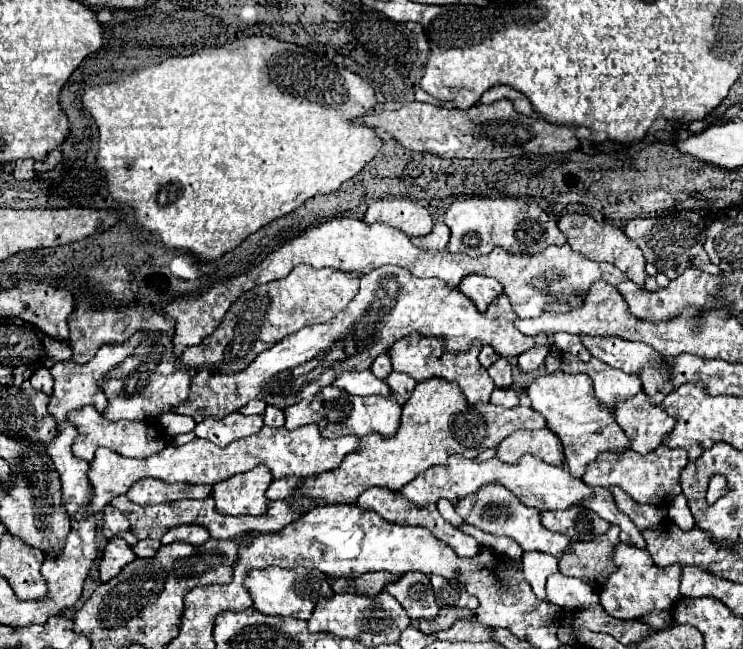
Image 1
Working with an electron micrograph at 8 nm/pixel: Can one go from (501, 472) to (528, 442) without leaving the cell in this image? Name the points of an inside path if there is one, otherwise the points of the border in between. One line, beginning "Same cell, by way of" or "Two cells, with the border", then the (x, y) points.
Two cells, with the border (496, 456), (502, 461), (514, 464), (519, 461), (523, 454), (529, 453), (545, 461), (548, 465), (556, 467), (564, 465)

